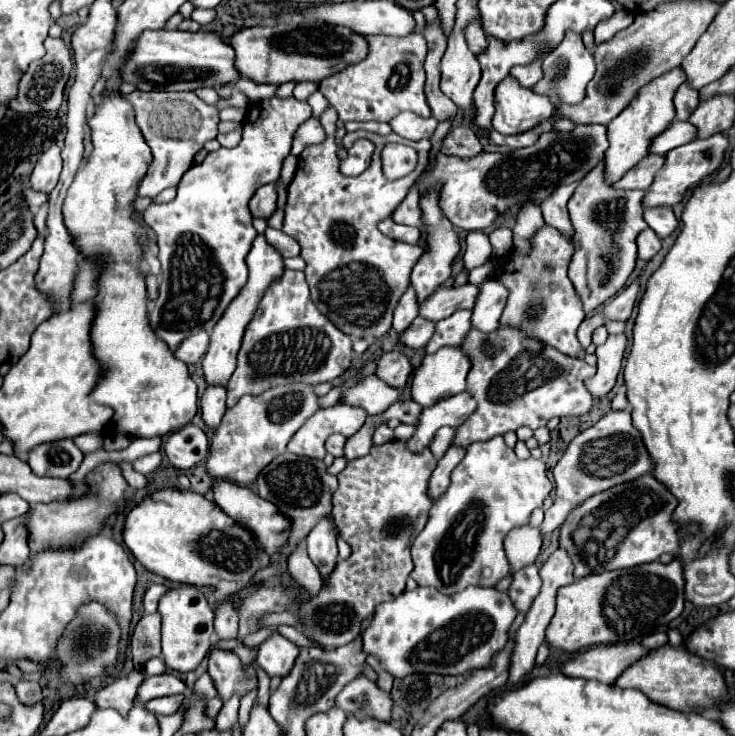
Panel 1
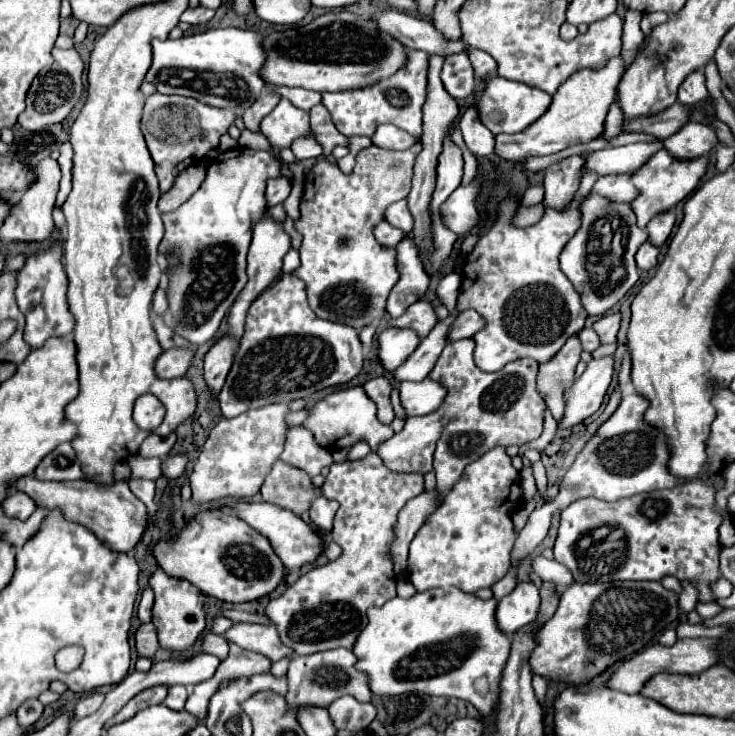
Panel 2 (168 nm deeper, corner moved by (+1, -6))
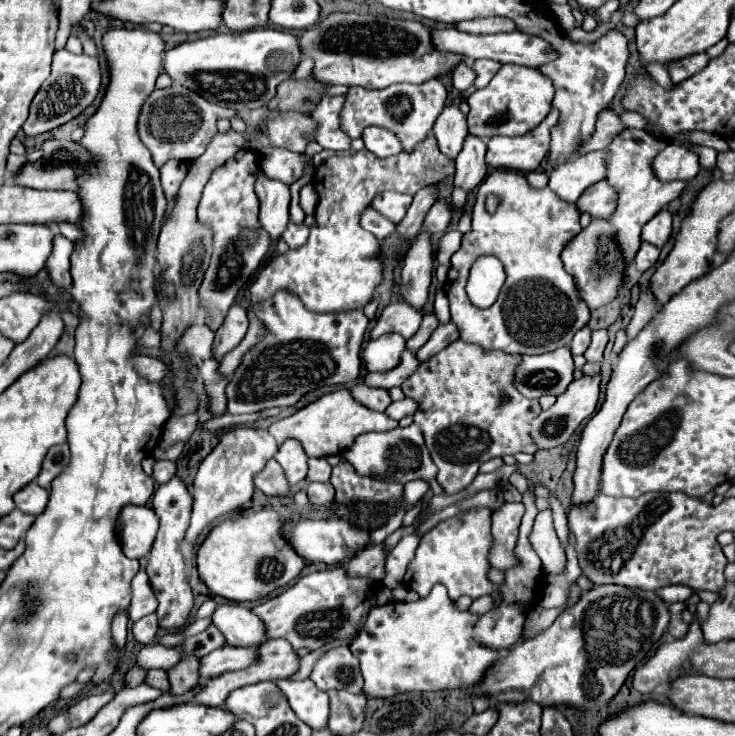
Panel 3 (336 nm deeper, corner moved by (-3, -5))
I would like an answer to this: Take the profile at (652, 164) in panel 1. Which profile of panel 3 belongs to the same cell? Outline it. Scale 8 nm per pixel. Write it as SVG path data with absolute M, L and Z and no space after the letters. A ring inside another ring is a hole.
M600 180L584 190L584 194L576 200L576 208L580 210L580 214L588 212L592 218L608 218L616 208L616 200L618 198L612 186Z

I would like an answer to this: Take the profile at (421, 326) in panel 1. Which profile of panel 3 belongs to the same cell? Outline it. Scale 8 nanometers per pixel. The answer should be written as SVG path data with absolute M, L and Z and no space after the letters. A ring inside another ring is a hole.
M382 334L376 340L370 340L362 350L362 362L368 372L386 372L400 362L406 340L400 334Z

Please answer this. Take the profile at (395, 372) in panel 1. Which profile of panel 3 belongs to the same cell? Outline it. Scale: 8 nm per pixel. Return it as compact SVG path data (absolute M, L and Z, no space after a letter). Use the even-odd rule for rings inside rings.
M356 384L352 386L352 398L356 402L360 402L362 406L366 408L372 408L372 410L378 410L378 412L384 412L388 406L390 406L390 396L388 396L388 390L382 390L382 388L370 388L366 384Z

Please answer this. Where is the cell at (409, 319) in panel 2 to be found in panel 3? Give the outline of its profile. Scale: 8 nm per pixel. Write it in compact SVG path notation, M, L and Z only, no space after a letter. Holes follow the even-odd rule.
M394 302L382 310L376 322L378 324L374 324L374 328L370 330L370 338L376 338L388 332L396 332L404 338L410 338L422 322L422 312L408 306L406 302Z

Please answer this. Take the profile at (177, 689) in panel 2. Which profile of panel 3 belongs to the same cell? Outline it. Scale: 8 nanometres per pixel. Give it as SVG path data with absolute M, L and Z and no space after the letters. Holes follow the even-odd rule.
M182 654L180 662L172 668L168 668L168 678L170 678L170 692L172 694L184 694L196 686L200 680L198 674L200 668L200 658L194 654Z

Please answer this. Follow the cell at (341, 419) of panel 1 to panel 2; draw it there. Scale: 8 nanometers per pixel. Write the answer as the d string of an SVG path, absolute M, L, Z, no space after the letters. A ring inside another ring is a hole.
M296 425L288 431L286 447L284 447L280 459L308 471L308 475L312 475L312 477L318 475L318 473L314 473L314 469L318 471L322 467L332 465L330 453L324 447L320 447L316 443L312 431L308 431L302 425Z

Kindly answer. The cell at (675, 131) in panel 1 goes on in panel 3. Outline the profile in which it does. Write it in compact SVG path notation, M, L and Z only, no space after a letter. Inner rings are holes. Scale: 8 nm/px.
M588 152L584 156L570 158L570 162L564 162L562 166L556 166L550 174L550 190L556 192L564 202L576 202L580 194L600 182L606 176L606 152Z

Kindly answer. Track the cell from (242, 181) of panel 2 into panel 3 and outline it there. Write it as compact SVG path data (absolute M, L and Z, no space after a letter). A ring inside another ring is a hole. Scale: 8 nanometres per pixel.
M240 150L236 158L228 160L212 174L198 204L198 220L214 230L214 254L200 286L200 302L202 308L208 310L206 324L212 330L220 328L238 290L254 274L254 270L258 270L262 258L272 246L268 232L264 232L258 222L258 196L254 194L254 180L258 172L258 156L252 150Z

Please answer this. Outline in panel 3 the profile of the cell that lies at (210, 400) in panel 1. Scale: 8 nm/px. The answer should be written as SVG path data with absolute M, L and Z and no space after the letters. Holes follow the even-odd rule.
M232 304L224 324L216 330L216 340L214 340L214 358L222 360L222 356L226 352L230 352L234 346L240 344L240 340L244 338L248 330L248 318L246 318L246 310L240 304Z

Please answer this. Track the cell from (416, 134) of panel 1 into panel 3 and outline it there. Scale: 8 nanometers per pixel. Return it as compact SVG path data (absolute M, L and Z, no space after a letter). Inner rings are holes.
M368 126L368 128L364 130L364 134L362 134L362 140L364 140L364 146L366 146L372 154L376 154L378 158L388 158L388 156L392 156L392 154L402 152L398 138L396 138L392 132L388 132L386 128Z

